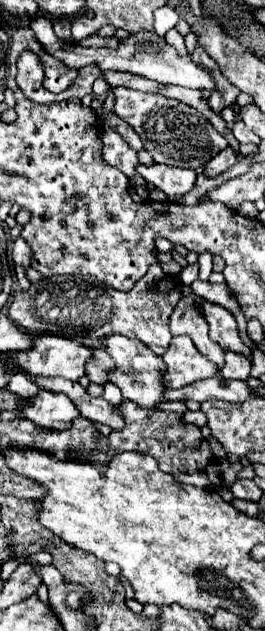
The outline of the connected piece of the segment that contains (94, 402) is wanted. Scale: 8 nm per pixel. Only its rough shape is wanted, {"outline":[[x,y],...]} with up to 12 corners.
{"outline":[[33,377],[45,391],[63,391],[83,417],[115,431],[125,427],[119,405],[91,397],[79,383]]}

